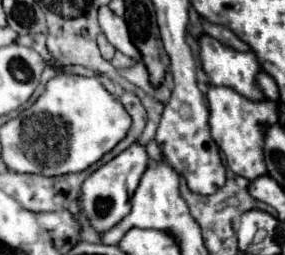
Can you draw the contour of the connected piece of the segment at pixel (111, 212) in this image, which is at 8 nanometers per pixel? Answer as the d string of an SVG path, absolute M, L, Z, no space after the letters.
M131 145L129 149L125 149L123 153L119 153L115 159L111 159L109 163L101 165L97 171L93 171L83 187L81 187L81 195L79 195L79 205L85 213L85 217L89 219L91 227L103 235L107 233L111 227L115 227L123 217L129 215L131 211L131 197L139 185L139 179L143 175L143 171L147 169L147 153L145 147L141 145Z

